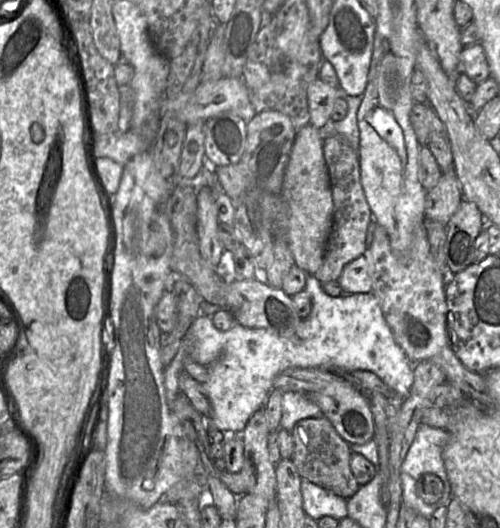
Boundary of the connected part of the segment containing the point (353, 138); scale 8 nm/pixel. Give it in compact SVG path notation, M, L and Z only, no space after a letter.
M344 95L347 102L347 114L339 121L329 120L322 128L319 128L322 132L322 138L331 135L341 135L343 136L351 147L358 152L360 133L357 123L357 111L362 101L362 95L352 96Z

